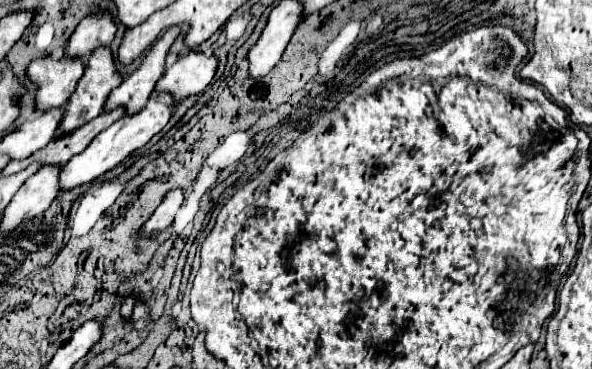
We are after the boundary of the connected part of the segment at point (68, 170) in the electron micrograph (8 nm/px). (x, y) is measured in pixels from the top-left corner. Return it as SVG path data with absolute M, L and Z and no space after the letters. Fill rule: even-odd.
M158 93L154 97L148 99L148 103L144 105L144 109L140 109L138 113L134 115L124 115L120 117L116 123L112 123L106 131L98 133L92 143L76 157L72 157L64 167L62 167L62 173L60 173L60 183L62 183L62 189L72 189L72 187L78 187L82 183L90 183L94 181L96 177L104 175L106 171L114 169L116 165L120 165L132 151L144 147L158 131L164 129L164 125L170 121L172 117L172 111L174 111L174 99L170 93Z

